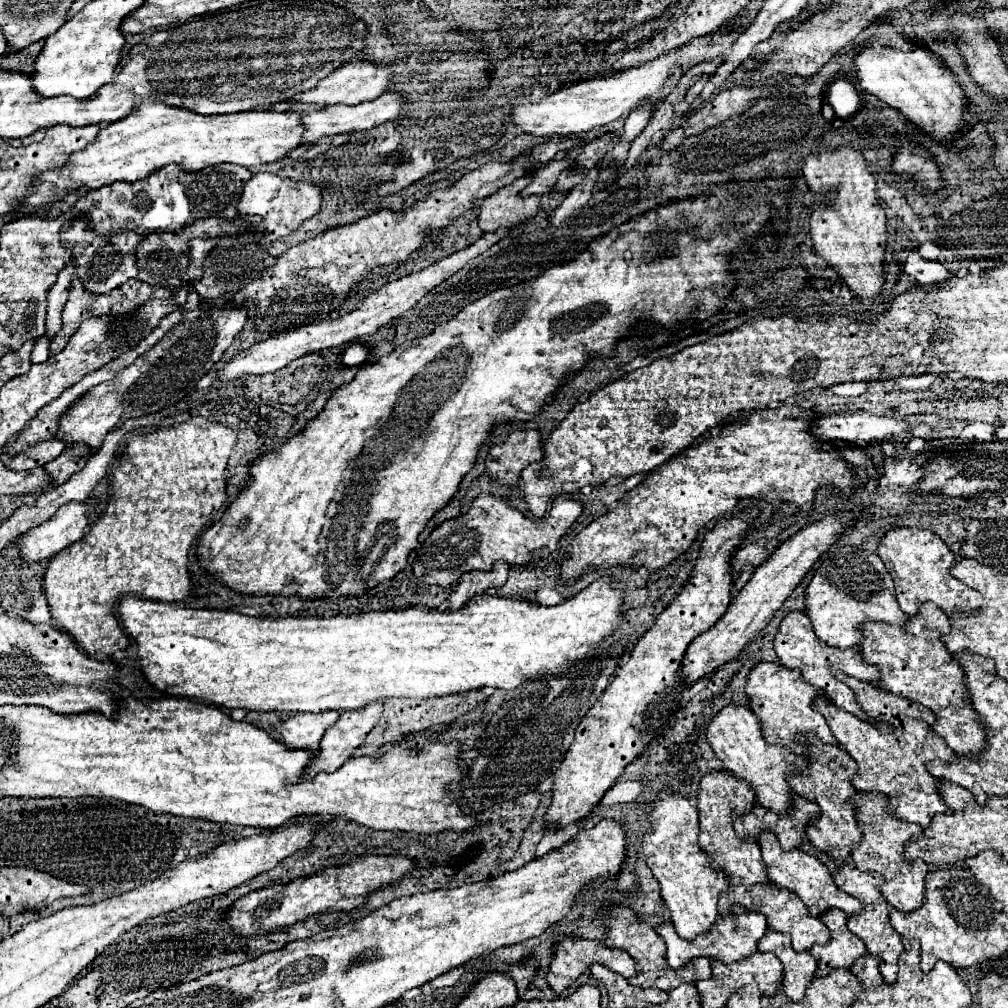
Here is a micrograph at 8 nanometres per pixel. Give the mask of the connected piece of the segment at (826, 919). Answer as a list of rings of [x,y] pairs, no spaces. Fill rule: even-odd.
[[[830,908],[820,914],[820,920],[830,930],[830,942],[826,946],[814,944],[810,948],[818,962],[816,976],[826,976],[832,968],[850,968],[852,962],[866,952],[866,946],[856,934],[848,930],[846,912]]]

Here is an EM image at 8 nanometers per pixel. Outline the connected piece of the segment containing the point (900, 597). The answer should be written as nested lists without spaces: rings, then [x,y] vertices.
[[[922,528],[888,530],[880,538],[878,554],[894,580],[896,600],[906,614],[916,614],[918,606],[924,600],[932,600],[938,608],[946,612],[946,616],[952,616],[958,612],[968,614],[970,610],[976,610],[980,606],[980,594],[964,586],[954,576],[950,576],[948,568],[954,564],[954,554],[944,544],[944,540],[940,540],[940,536],[934,534],[932,530],[922,530]]]

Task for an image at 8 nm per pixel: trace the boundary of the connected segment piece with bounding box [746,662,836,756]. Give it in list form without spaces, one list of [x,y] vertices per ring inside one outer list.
[[[760,662],[756,664],[746,680],[746,694],[750,698],[750,708],[760,720],[764,740],[770,744],[780,744],[786,748],[792,748],[798,756],[804,756],[804,744],[794,740],[794,732],[816,732],[816,736],[826,742],[826,744],[836,744],[832,740],[832,732],[824,720],[822,714],[818,714],[812,708],[814,698],[818,696],[818,690],[812,684],[804,684],[800,672],[788,670],[782,664],[772,664],[772,662]]]

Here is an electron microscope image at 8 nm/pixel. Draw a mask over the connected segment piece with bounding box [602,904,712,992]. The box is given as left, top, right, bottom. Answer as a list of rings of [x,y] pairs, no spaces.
[[[612,904],[608,908],[608,914],[602,916],[602,920],[606,922],[606,946],[612,946],[612,948],[622,948],[626,950],[634,962],[636,962],[636,976],[630,978],[628,982],[634,984],[634,986],[640,986],[640,988],[648,988],[648,986],[656,986],[664,992],[684,984],[684,982],[696,982],[696,980],[702,980],[702,978],[708,978],[710,976],[710,960],[708,958],[694,958],[690,960],[686,966],[674,970],[674,968],[668,968],[668,964],[664,962],[664,952],[666,952],[666,944],[664,940],[654,932],[654,928],[640,920],[630,908],[622,906],[622,904]]]

